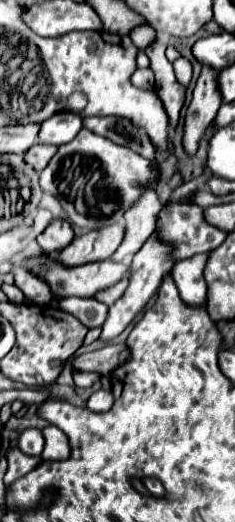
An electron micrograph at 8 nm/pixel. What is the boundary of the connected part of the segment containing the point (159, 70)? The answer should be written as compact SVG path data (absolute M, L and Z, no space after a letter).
M160 41L150 43L144 53L152 61L150 69L156 75L156 93L160 95L160 99L162 99L166 111L168 111L170 125L174 127L178 123L178 115L180 115L180 109L182 109L182 103L184 103L184 87L174 77L172 63L164 55L166 53L164 43L160 43Z

